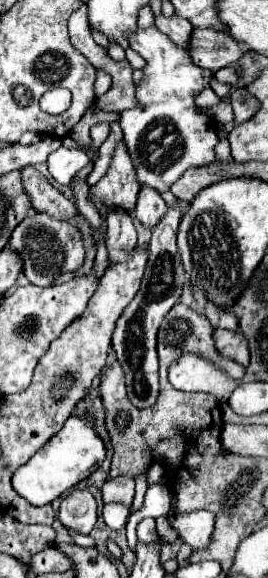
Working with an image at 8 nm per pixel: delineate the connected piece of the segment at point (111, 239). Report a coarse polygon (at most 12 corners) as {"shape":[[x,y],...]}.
{"shape":[[107,216],[107,268],[127,262],[137,232],[131,216]]}

